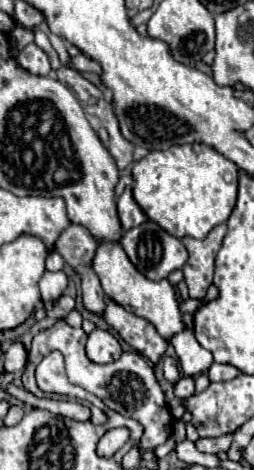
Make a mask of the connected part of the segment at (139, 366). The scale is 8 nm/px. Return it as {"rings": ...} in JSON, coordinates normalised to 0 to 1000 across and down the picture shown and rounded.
{"rings":[[[228,681],[205,698],[181,698],[134,715],[118,749],[110,749],[102,783],[142,783],[150,770],[181,753],[197,753],[205,745],[236,745],[283,817],[339,826],[346,834],[378,838],[394,851],[433,860],[441,872],[504,889],[528,889],[567,906],[567,923],[551,936],[559,957],[606,957],[614,949],[646,945],[677,919],[677,885],[669,885],[661,860],[646,851],[646,838],[630,830],[630,817],[606,800],[598,779],[543,749],[496,749],[496,757],[480,757],[480,766],[449,774],[370,774],[362,766],[346,766],[339,745],[331,745],[339,715],[346,711],[323,698],[283,698],[260,681]]]}

